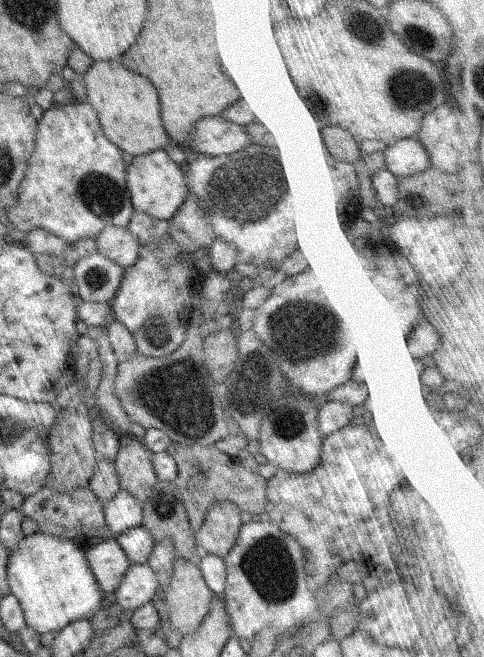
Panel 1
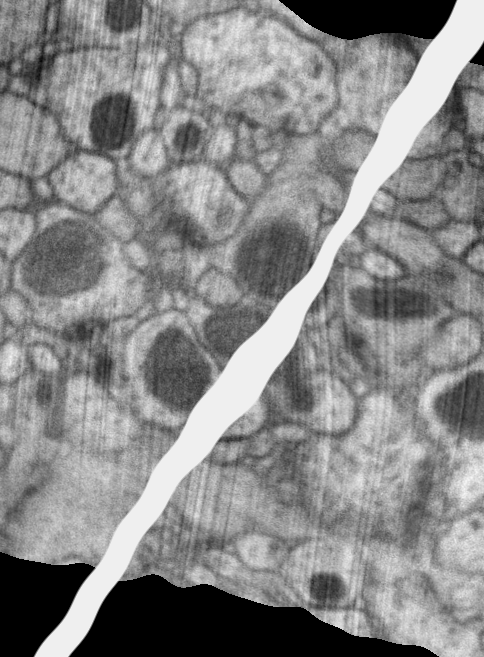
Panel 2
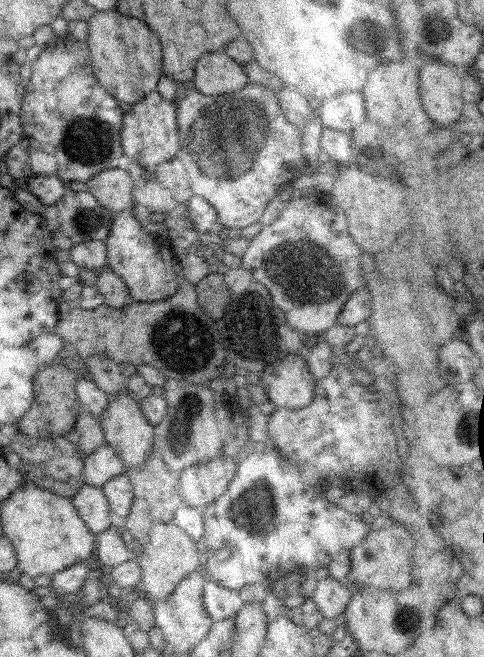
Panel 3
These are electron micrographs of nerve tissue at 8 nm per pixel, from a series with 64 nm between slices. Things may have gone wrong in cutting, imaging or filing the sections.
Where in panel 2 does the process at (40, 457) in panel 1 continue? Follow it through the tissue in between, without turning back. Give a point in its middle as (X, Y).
(384, 80)

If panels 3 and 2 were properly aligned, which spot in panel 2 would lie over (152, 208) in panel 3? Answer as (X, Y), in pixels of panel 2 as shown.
(153, 203)

